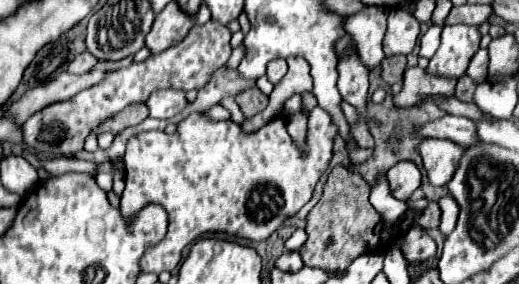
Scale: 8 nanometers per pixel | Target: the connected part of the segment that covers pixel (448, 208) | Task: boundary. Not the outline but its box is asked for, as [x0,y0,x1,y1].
[439,194,459,236]

